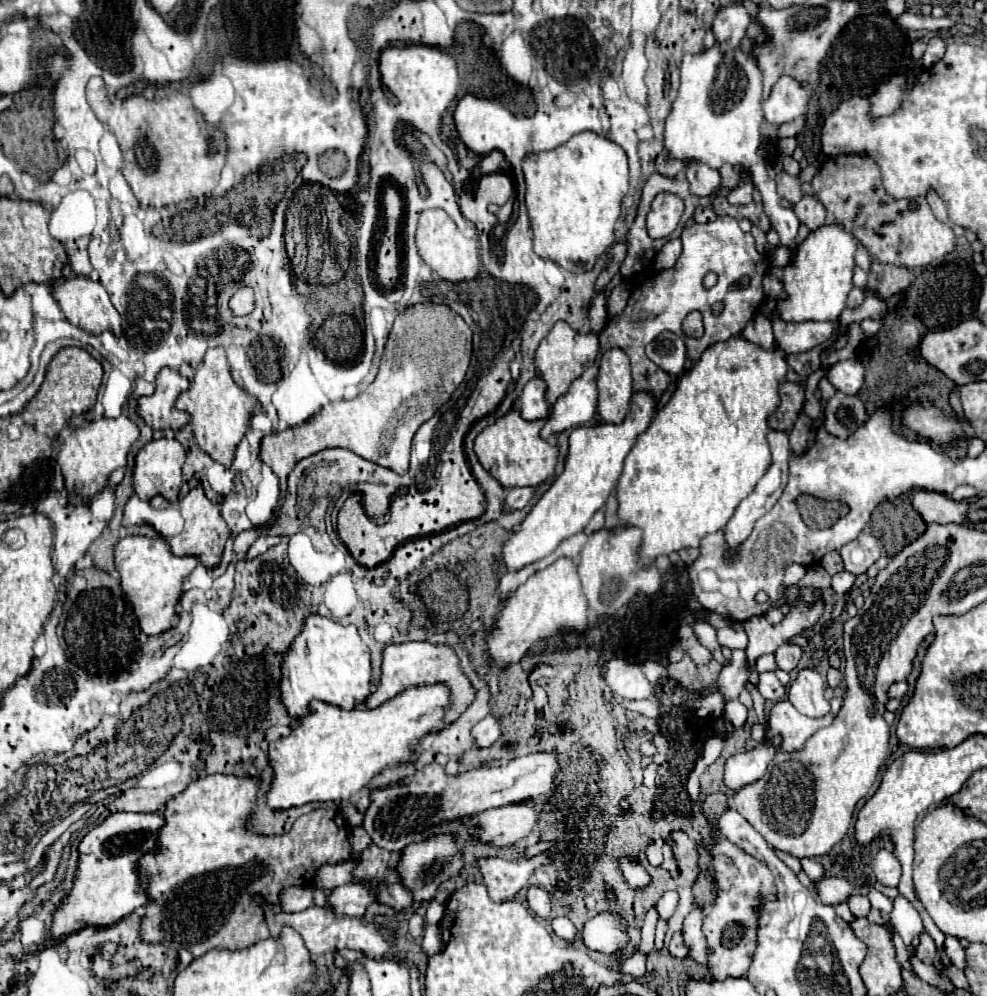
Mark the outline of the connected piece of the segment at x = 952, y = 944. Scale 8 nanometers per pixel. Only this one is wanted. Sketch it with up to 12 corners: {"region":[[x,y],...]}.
{"region":[[957,938],[945,940],[953,966],[965,972],[965,950]]}

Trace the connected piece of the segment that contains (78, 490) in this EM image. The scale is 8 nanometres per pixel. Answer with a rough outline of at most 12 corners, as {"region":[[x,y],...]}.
{"region":[[101,416],[63,440],[57,464],[85,498],[127,464],[137,426]]}

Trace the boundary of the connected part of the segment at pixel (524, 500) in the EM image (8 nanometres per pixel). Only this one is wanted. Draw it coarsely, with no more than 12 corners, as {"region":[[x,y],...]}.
{"region":[[509,488],[505,510],[521,510],[529,504],[533,488]]}

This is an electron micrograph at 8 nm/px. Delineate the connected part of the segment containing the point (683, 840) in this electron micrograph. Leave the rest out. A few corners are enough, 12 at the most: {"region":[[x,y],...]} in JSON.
{"region":[[673,830],[669,846],[681,878],[699,874],[695,842]]}

